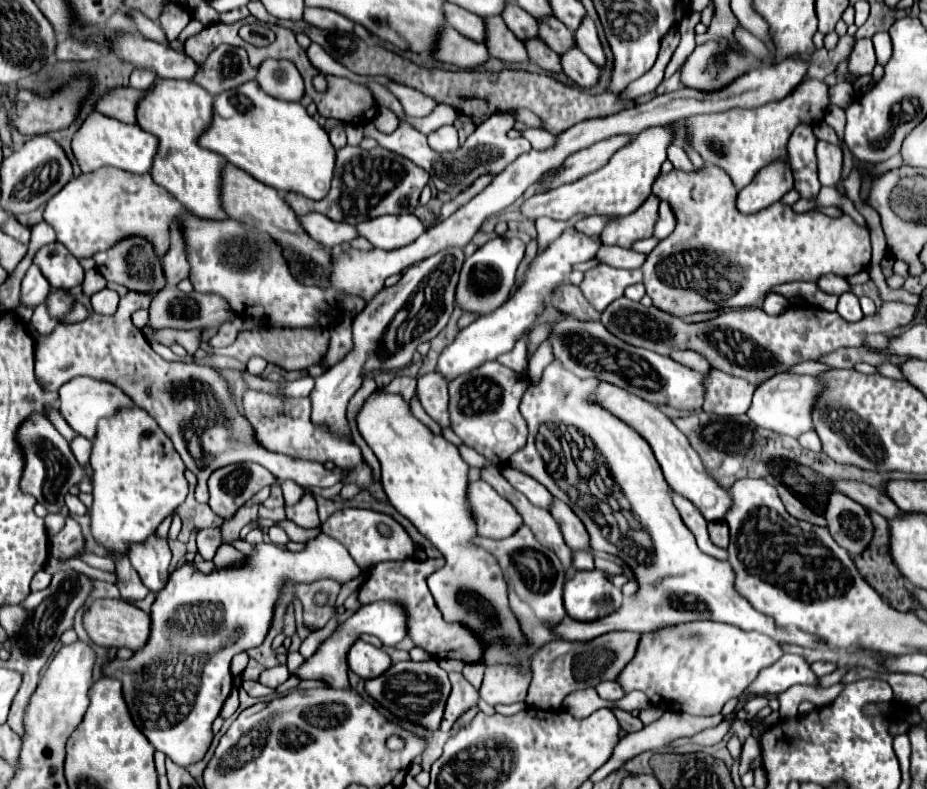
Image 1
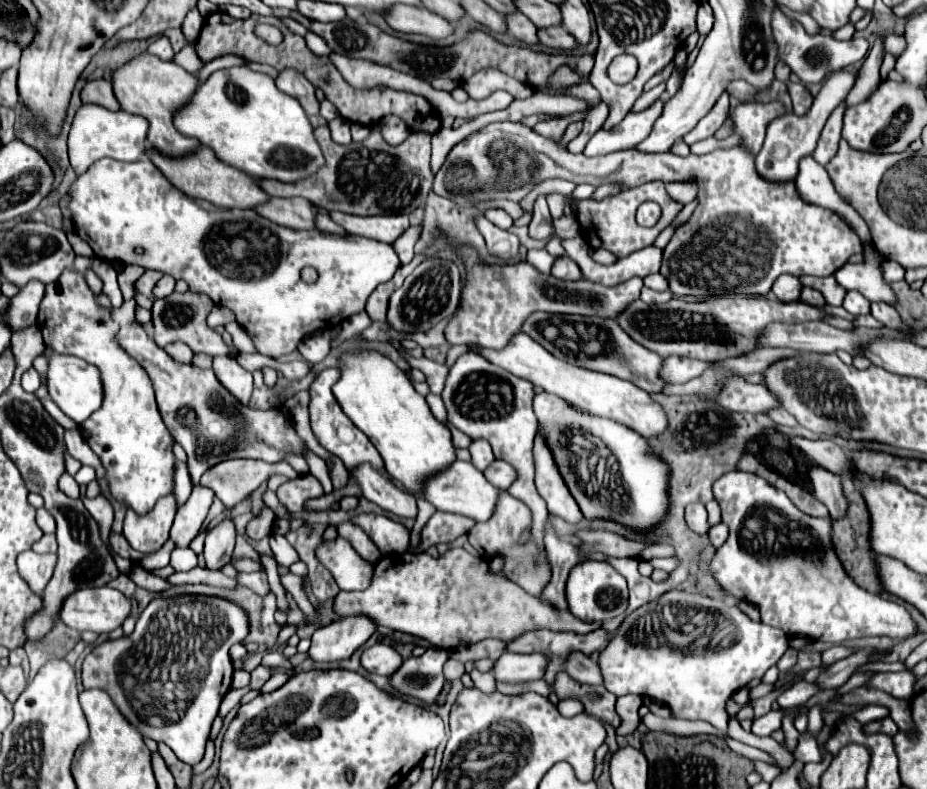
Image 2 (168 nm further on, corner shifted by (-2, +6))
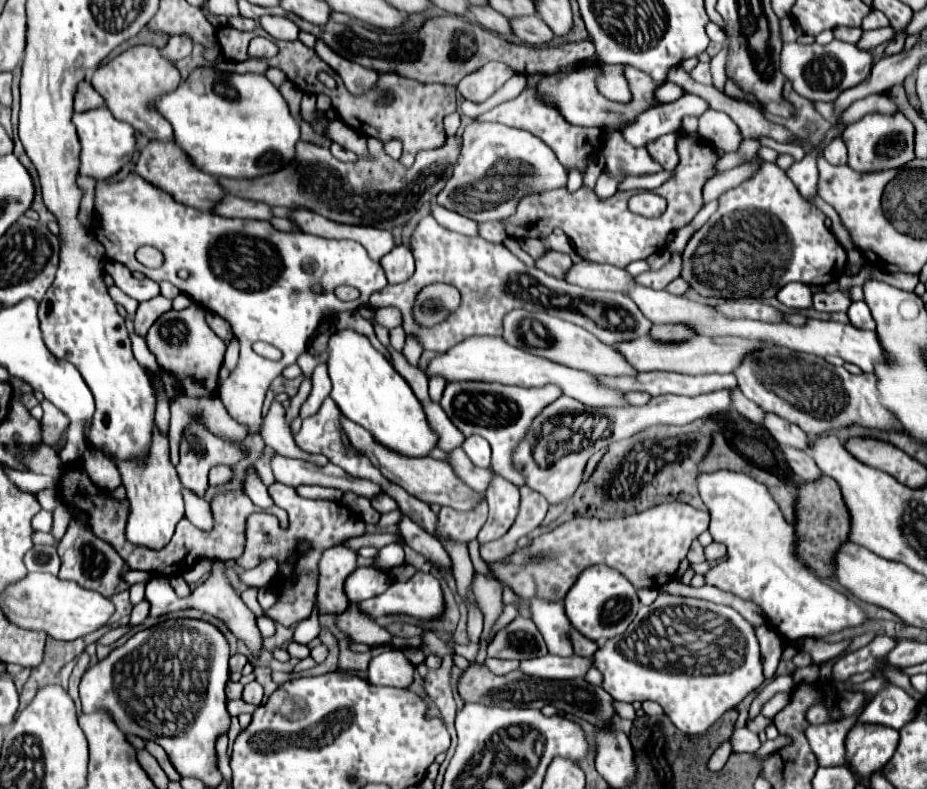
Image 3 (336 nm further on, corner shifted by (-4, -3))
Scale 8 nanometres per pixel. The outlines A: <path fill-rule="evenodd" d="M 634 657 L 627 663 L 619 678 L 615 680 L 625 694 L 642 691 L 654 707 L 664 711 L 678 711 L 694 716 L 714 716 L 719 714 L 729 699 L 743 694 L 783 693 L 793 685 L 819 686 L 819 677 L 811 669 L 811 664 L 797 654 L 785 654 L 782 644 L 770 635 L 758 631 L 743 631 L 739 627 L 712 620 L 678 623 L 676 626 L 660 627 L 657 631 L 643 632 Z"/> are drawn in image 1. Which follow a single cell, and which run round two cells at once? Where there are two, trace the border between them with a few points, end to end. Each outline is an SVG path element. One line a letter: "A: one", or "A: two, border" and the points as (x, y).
A: two, border (784, 655), (781, 655), (774, 662), (766, 666), (743, 693)

